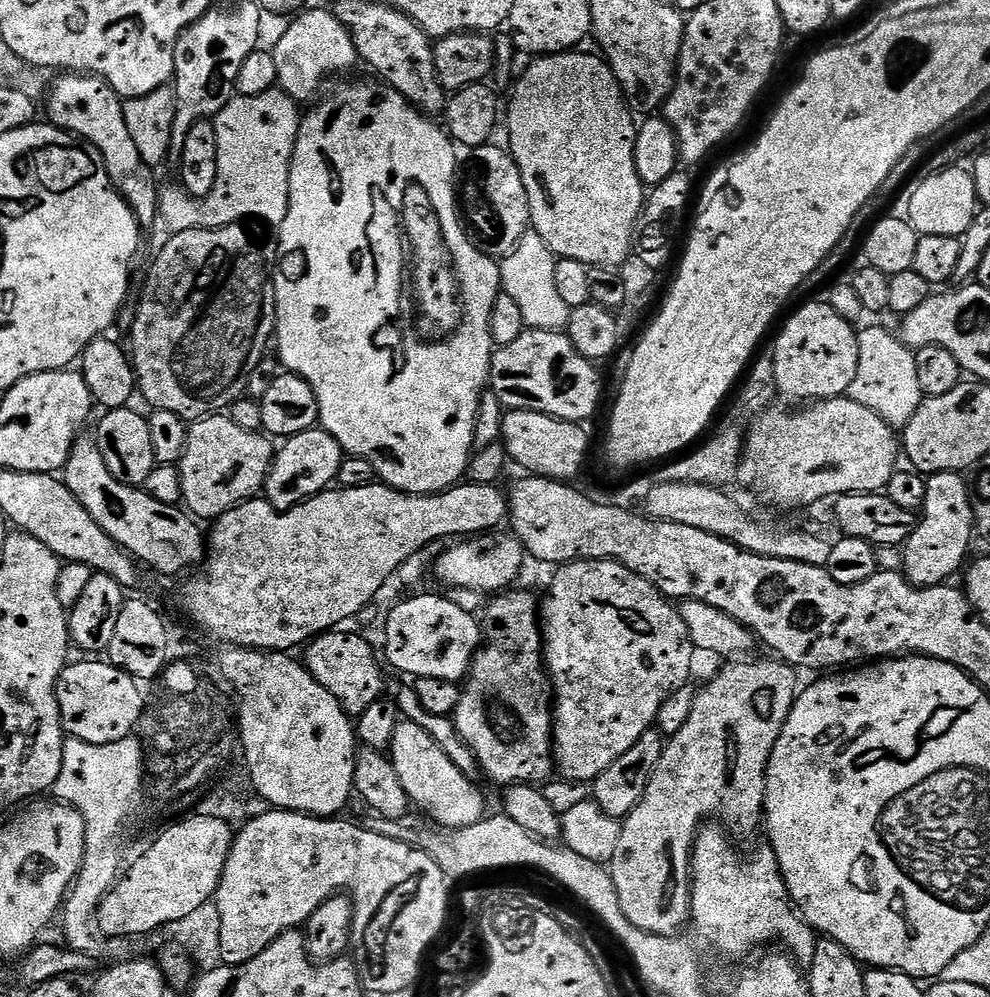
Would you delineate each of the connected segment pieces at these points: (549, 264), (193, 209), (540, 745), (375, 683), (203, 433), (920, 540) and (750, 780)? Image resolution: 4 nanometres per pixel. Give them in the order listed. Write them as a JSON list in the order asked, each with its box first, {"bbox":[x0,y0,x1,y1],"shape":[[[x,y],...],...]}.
[{"bbox":[499,230,572,332],"shape":[[[529,230],[514,246],[511,253],[499,261],[500,287],[503,292],[514,298],[514,303],[522,314],[525,329],[537,332],[564,332],[570,323],[572,308],[566,306],[554,287],[554,266],[557,262],[556,253],[542,242],[535,230]]]},{"bbox":[159,86,302,233],"shape":[[[278,86],[266,90],[266,94],[257,96],[233,95],[228,105],[214,117],[218,134],[218,174],[212,189],[203,198],[191,196],[190,193],[176,188],[159,189],[159,219],[164,220],[169,233],[185,232],[195,228],[221,228],[227,224],[247,221],[247,216],[257,216],[265,225],[279,226],[286,218],[288,195],[290,194],[290,166],[292,150],[296,145],[302,112],[297,101],[286,95]]]},{"bbox":[454,590,554,786],"shape":[[[505,590],[493,595],[484,608],[478,623],[482,629],[482,643],[476,650],[472,667],[462,684],[460,700],[456,704],[454,723],[456,734],[476,755],[481,773],[499,786],[532,784],[544,780],[554,768],[550,759],[550,688],[546,683],[546,669],[542,655],[542,630],[538,625],[538,600],[528,592]]]},{"bbox":[302,631,386,718],"shape":[[[344,631],[323,632],[321,636],[315,637],[307,645],[308,653],[302,656],[302,660],[313,678],[326,686],[326,690],[330,690],[334,698],[338,698],[349,717],[355,718],[364,713],[366,706],[385,695],[386,679],[384,680],[384,672],[380,669],[379,662],[375,660],[375,650],[362,637]]]},{"bbox":[178,414,274,521],"shape":[[[226,414],[201,416],[188,429],[186,446],[178,465],[183,507],[201,521],[215,521],[237,504],[253,499],[263,489],[273,455],[274,444],[267,435],[242,430],[242,426]]]},{"bbox":[902,472,974,588],"shape":[[[934,472],[927,477],[926,502],[919,513],[916,529],[902,546],[902,575],[915,588],[938,588],[947,585],[951,581],[948,579],[956,571],[959,573],[969,559],[968,547],[972,544],[974,507],[972,508],[972,500],[968,497],[964,479],[958,472]]]},{"bbox":[610,659,798,936],"shape":[[[779,659],[772,660],[752,660],[749,664],[740,664],[744,662],[728,662],[724,669],[709,682],[703,689],[697,691],[692,707],[689,708],[689,717],[686,718],[686,724],[682,726],[664,745],[664,752],[658,758],[654,766],[652,776],[648,779],[646,790],[642,798],[634,806],[634,810],[623,817],[618,834],[618,842],[614,845],[614,854],[610,861],[612,868],[612,881],[610,887],[614,893],[615,903],[620,912],[636,928],[644,932],[653,932],[659,936],[671,936],[679,933],[681,929],[689,923],[690,920],[690,857],[692,855],[692,842],[698,831],[698,825],[707,816],[713,816],[713,821],[719,822],[733,837],[748,836],[755,828],[759,829],[762,824],[762,813],[764,810],[764,772],[768,769],[768,759],[774,750],[774,742],[778,740],[782,732],[782,726],[790,714],[792,704],[798,695],[796,688],[796,676],[791,664],[781,662]]]}]

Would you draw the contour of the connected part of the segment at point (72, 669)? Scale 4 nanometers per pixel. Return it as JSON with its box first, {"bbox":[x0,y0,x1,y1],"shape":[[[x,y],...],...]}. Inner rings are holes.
{"bbox":[56,659,146,746],"shape":[[[80,659],[84,660],[77,664],[65,664],[62,674],[56,680],[56,701],[65,733],[71,739],[98,746],[129,739],[137,731],[140,716],[144,713],[146,696],[140,693],[141,685],[136,677],[103,659]]]}

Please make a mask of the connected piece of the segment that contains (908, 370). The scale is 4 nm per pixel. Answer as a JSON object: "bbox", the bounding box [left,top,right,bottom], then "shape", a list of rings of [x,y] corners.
{"bbox":[847,326,924,429],"shape":[[[880,326],[862,328],[857,336],[858,369],[848,387],[847,399],[874,410],[893,429],[903,429],[924,399],[918,381],[915,353]]]}

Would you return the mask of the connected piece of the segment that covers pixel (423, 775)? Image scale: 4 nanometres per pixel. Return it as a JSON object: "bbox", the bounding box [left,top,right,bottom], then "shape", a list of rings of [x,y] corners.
{"bbox":[390,720,484,830],"shape":[[[404,720],[396,725],[390,749],[390,759],[398,774],[398,782],[402,782],[402,790],[406,790],[409,801],[416,804],[433,820],[433,825],[444,830],[455,830],[474,826],[484,819],[484,796],[476,789],[477,785],[446,754],[442,754],[442,746],[422,730],[422,726],[414,726],[414,722]]]}

